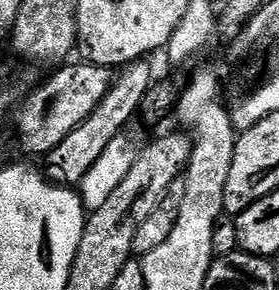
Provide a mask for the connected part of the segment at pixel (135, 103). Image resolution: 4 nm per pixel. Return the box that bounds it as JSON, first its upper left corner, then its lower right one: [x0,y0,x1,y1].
[45,59,153,186]

